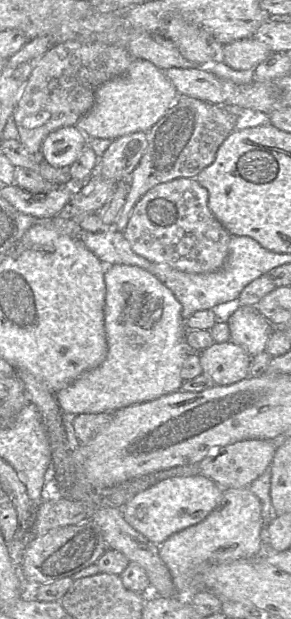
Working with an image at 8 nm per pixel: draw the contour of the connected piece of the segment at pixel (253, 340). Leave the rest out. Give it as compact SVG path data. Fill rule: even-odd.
M239 305L227 320L230 340L242 346L252 357L265 351L273 324L255 306Z

